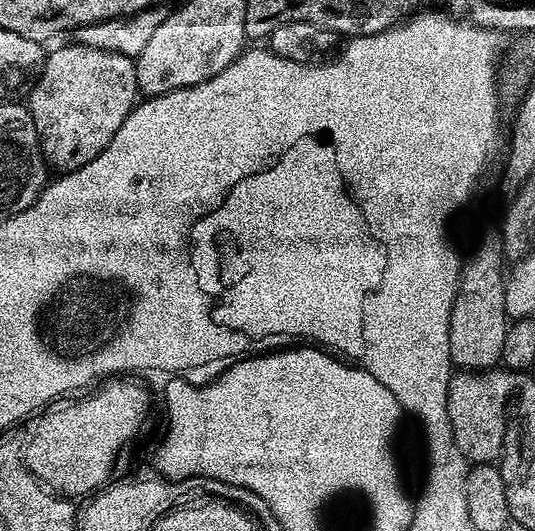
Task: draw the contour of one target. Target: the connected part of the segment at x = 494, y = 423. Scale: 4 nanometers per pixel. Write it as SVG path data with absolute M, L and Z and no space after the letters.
M507 368L453 373L450 384L446 388L446 413L450 416L450 428L454 432L454 440L458 444L458 452L462 452L462 456L468 459L469 463L492 464L504 453L504 432L506 429L504 409L507 406L509 409L510 399L517 389L516 378L517 375Z

